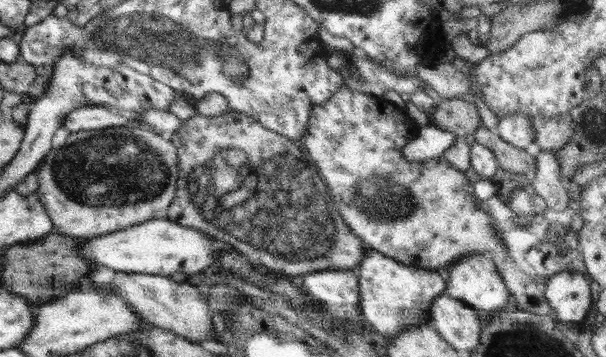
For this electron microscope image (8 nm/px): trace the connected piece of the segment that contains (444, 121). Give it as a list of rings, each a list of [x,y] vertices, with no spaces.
[[[458,98],[444,99],[428,113],[429,124],[464,138],[482,129],[476,104]]]

